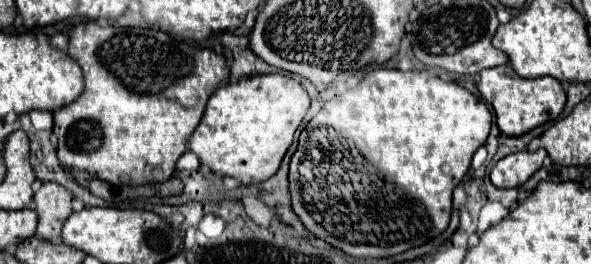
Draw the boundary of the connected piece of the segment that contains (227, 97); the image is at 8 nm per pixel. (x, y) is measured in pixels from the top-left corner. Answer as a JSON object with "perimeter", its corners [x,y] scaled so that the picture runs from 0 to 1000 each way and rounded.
{"perimeter":[[[448,280],[448,288],[418,295],[418,303],[408,303],[398,318],[374,318],[354,371],[347,432],[320,523],[320,568],[327,583],[333,583],[333,598],[343,629],[350,629],[357,652],[364,652],[371,667],[391,667],[401,689],[408,689],[411,705],[448,689],[452,674],[459,674],[469,652],[486,561],[496,538],[496,508],[499,508],[503,477],[509,470],[513,439],[519,432],[519,417],[523,417],[519,348],[513,341],[513,326],[503,303],[496,303],[489,288]]]}

